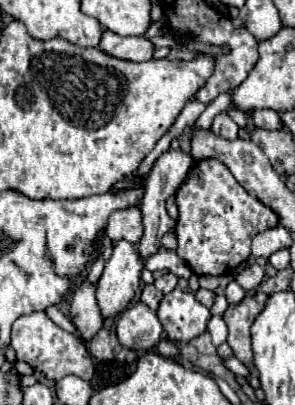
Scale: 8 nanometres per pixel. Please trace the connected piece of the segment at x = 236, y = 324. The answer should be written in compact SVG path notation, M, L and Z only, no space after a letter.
M246 296L238 306L232 306L224 314L224 322L228 326L228 346L232 348L234 356L254 372L252 362L252 346L250 346L250 326L254 324L256 316L264 310L264 306L254 298Z

